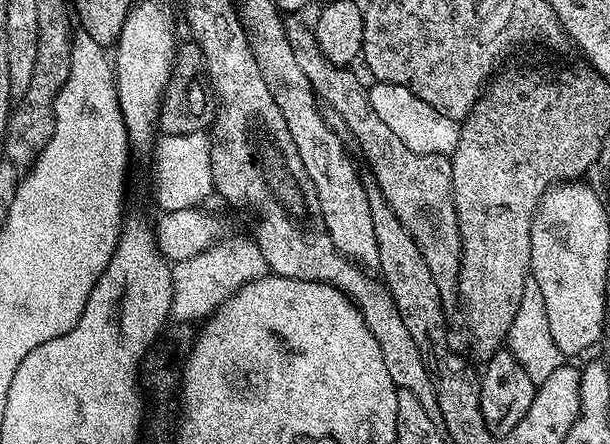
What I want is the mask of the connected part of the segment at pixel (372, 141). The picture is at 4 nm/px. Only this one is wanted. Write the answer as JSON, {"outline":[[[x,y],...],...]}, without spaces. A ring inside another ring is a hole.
{"outline":[[[298,16],[287,17],[285,23],[288,44],[292,44],[292,56],[296,56],[296,61],[304,71],[304,76],[308,76],[308,84],[313,88],[315,95],[327,107],[330,105],[342,117],[343,124],[350,129],[351,136],[358,141],[358,146],[362,149],[362,154],[366,157],[367,164],[370,165],[367,166],[369,173],[373,174],[374,179],[378,181],[378,187],[384,196],[384,200],[388,200],[392,212],[396,212],[400,224],[404,224],[404,228],[408,228],[412,240],[420,248],[420,256],[424,256],[424,260],[428,264],[428,272],[432,272],[432,280],[436,280],[436,288],[440,291],[440,300],[444,308],[444,316],[446,317],[448,348],[452,348],[452,352],[457,354],[469,351],[470,333],[466,327],[462,316],[462,307],[458,301],[458,277],[460,276],[460,264],[462,263],[462,241],[460,240],[460,224],[456,220],[456,208],[454,207],[451,159],[444,154],[421,154],[420,152],[412,152],[412,148],[407,148],[392,133],[392,128],[388,128],[388,124],[384,124],[384,120],[380,120],[380,116],[376,116],[376,112],[372,112],[370,91],[367,83],[362,83],[353,74],[353,69],[332,64],[328,60],[328,56],[324,56],[324,52],[320,52],[313,29],[309,25],[305,26],[298,19]]]}

